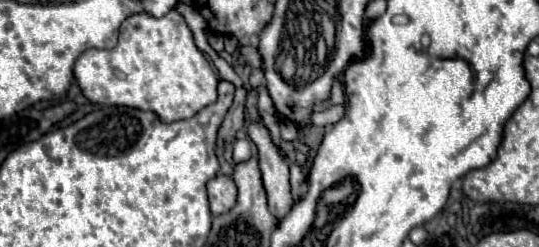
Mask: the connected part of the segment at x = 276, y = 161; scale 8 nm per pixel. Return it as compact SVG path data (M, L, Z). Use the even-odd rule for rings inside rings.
M250 137L250 139L258 145L262 181L268 193L268 209L278 221L282 221L294 205L288 183L288 163L278 155L270 137Z

